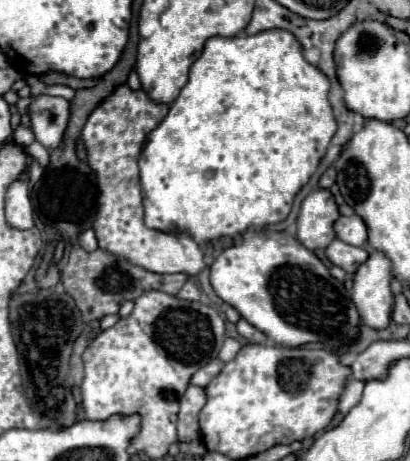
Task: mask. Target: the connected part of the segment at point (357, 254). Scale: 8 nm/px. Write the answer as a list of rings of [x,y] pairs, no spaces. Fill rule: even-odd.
[[[333,239],[329,243],[329,247],[325,249],[325,253],[327,253],[327,259],[333,265],[345,269],[349,275],[353,275],[359,269],[359,265],[369,259],[369,253],[365,249],[353,247],[349,243],[343,243],[341,239]]]

